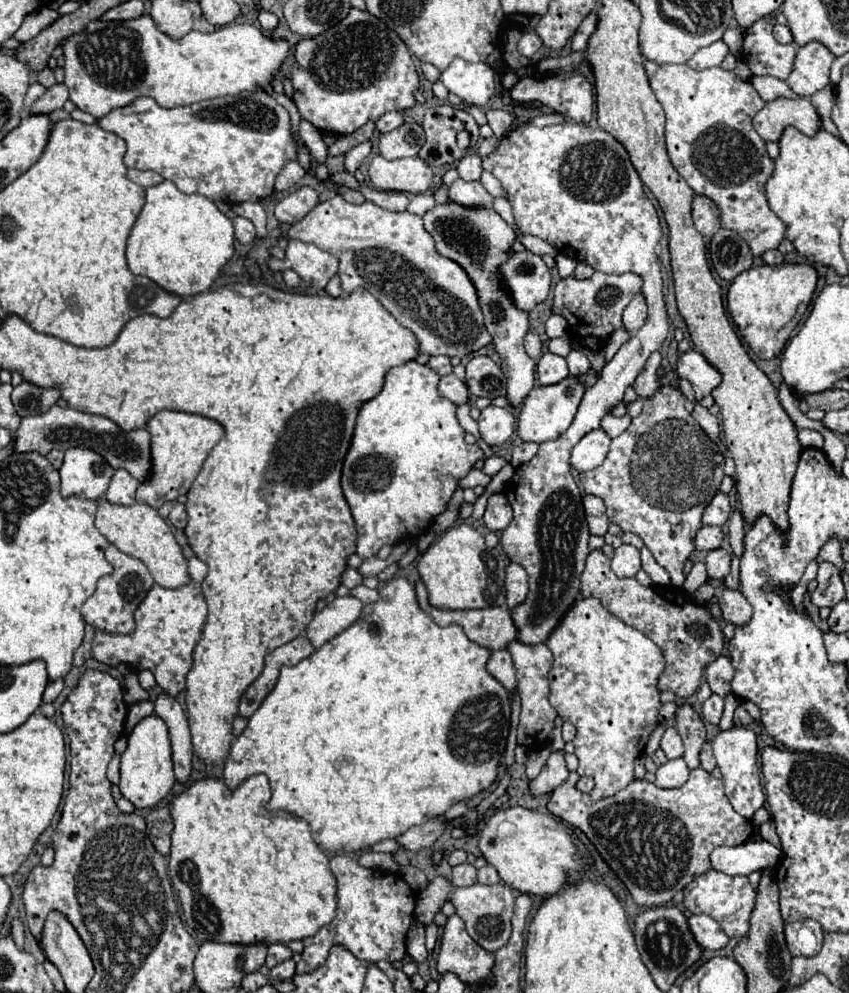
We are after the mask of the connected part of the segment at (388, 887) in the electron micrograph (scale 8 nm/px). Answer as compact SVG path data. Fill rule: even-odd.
M337 854L331 858L331 870L337 876L337 918L321 928L315 936L303 940L305 952L297 962L297 974L313 972L321 964L325 964L331 946L345 946L353 956L367 962L395 962L405 956L405 936L413 922L413 908L415 908L415 892L409 884L395 876L393 872L385 870L371 870L363 868L357 860Z

